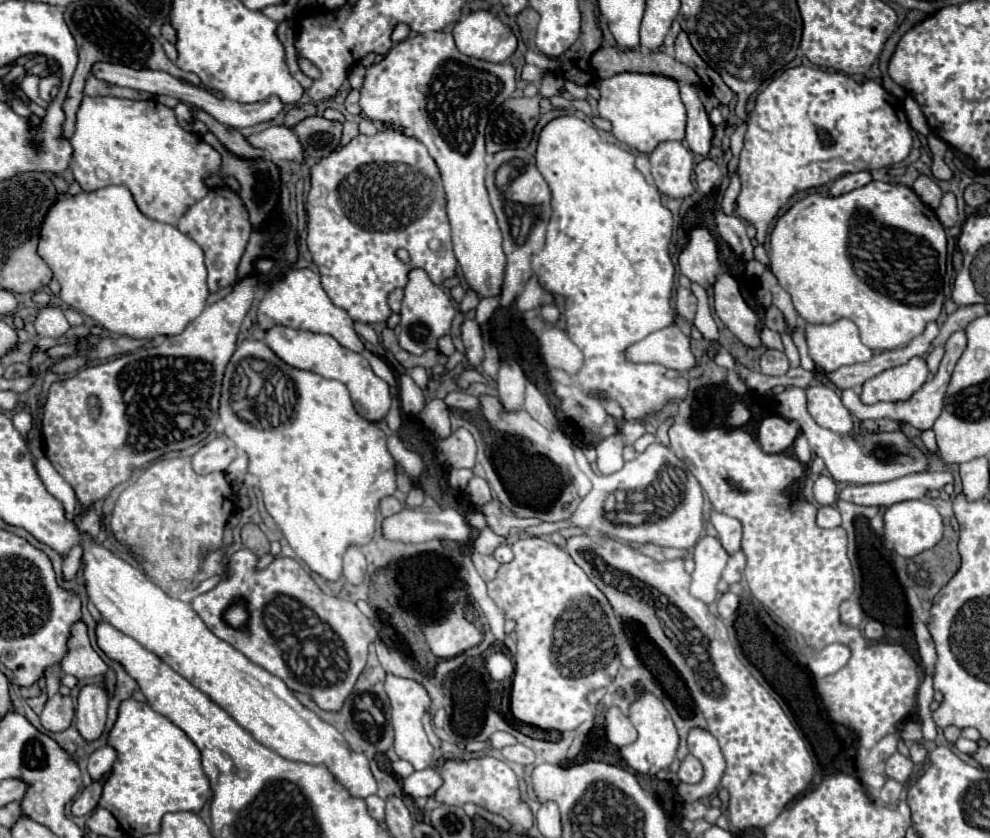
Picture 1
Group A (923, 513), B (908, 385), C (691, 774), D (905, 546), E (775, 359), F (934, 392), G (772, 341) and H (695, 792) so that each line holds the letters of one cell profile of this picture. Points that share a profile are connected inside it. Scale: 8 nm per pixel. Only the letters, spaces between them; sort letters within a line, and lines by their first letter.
A D
B
C
E
F
G
H

